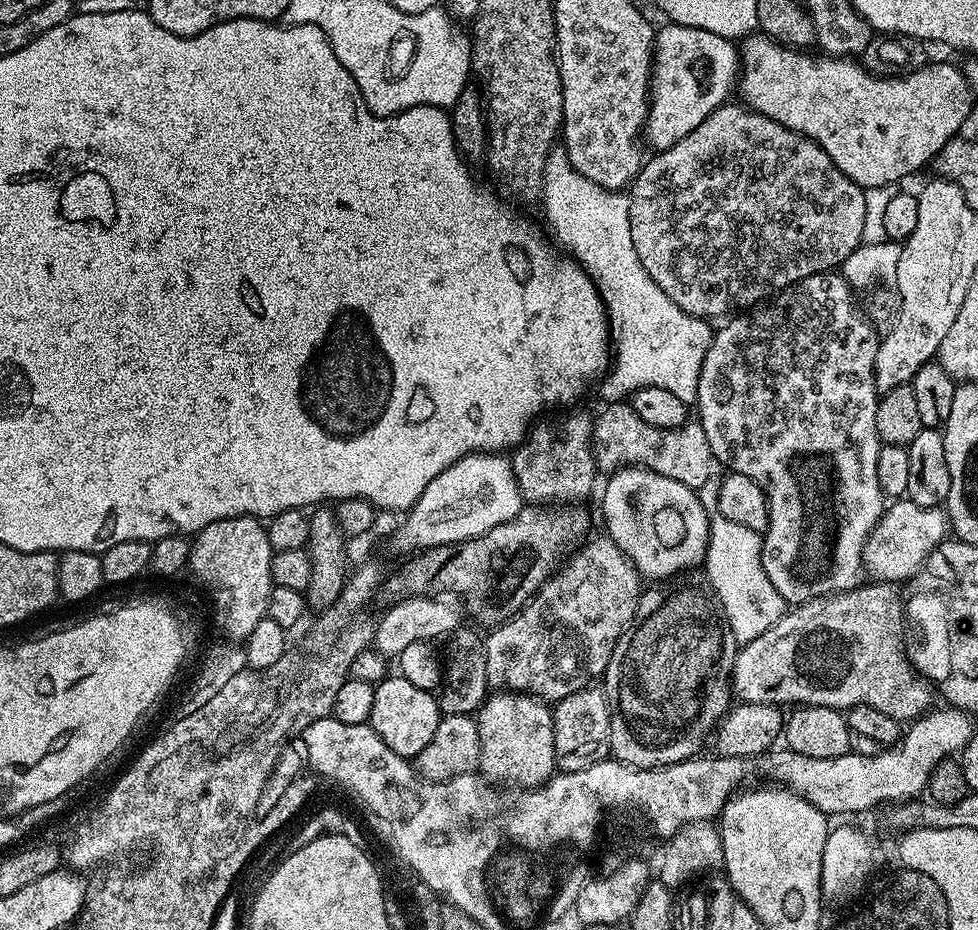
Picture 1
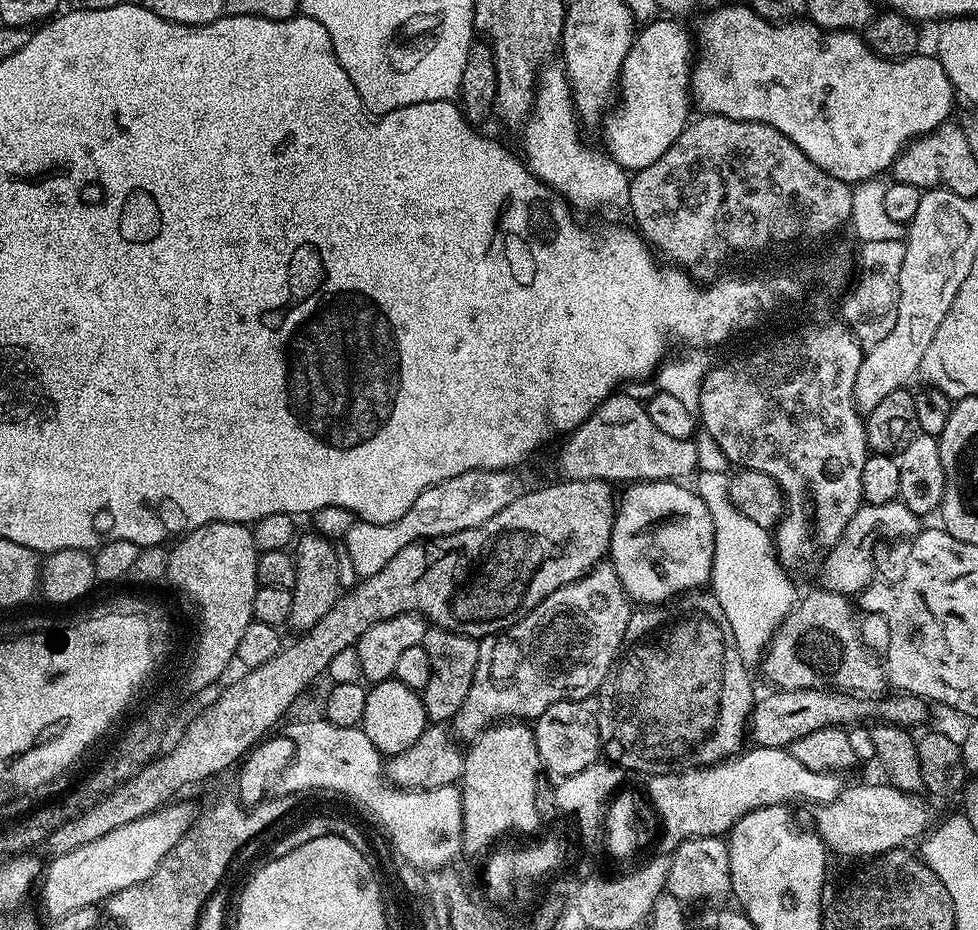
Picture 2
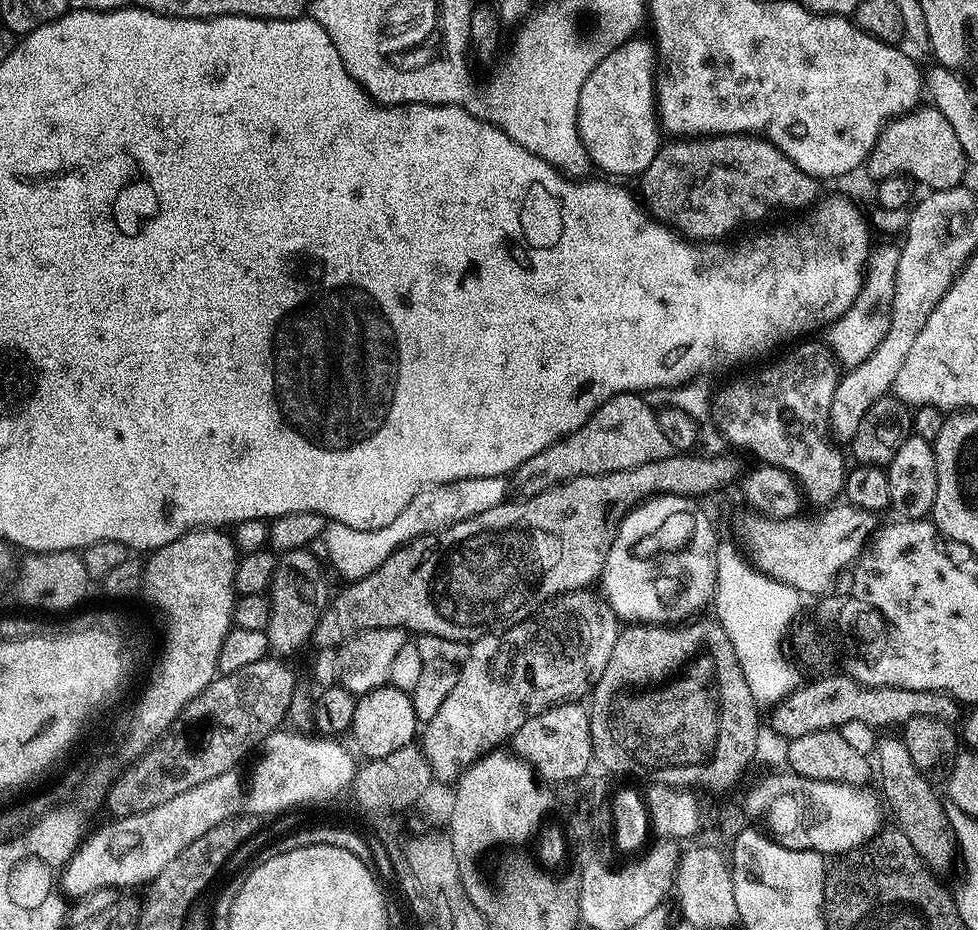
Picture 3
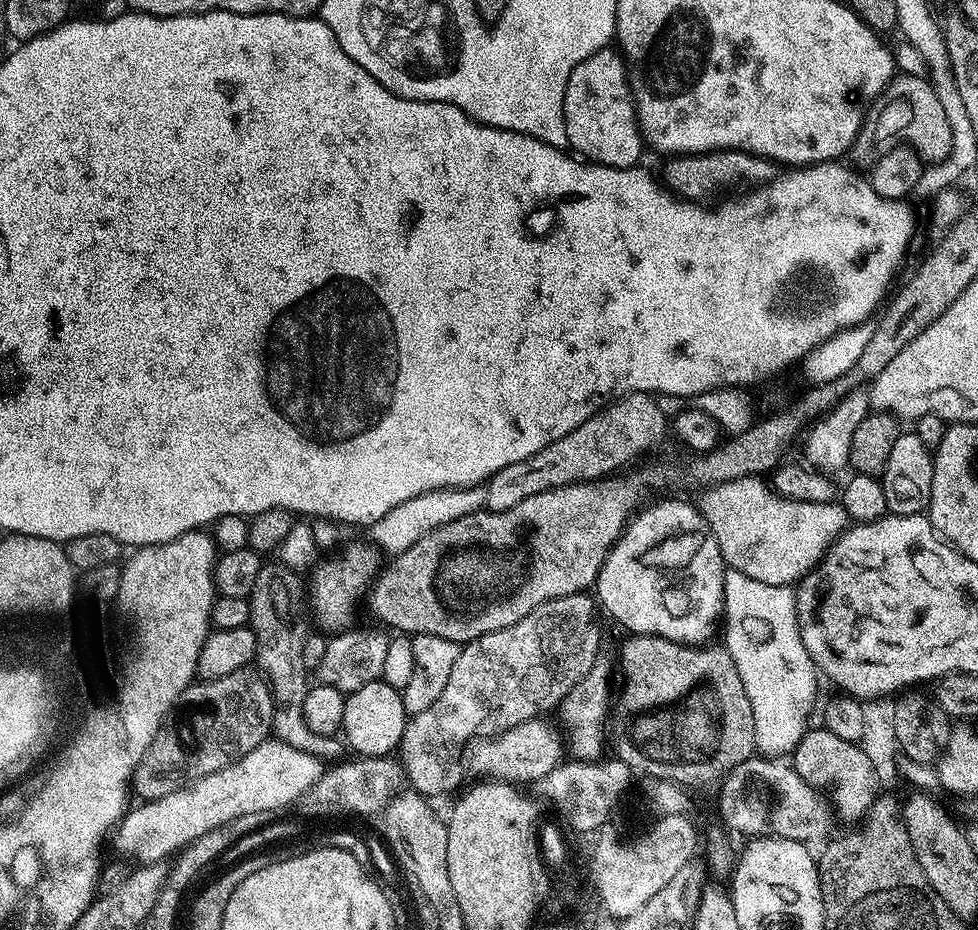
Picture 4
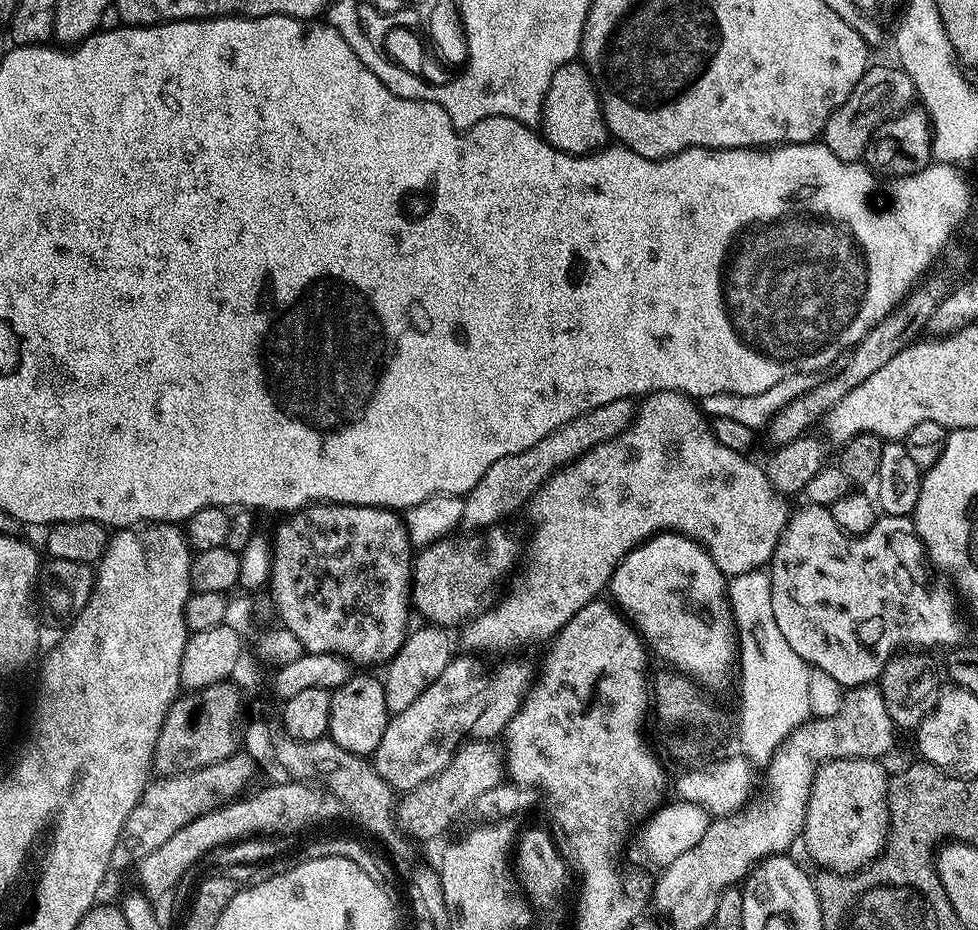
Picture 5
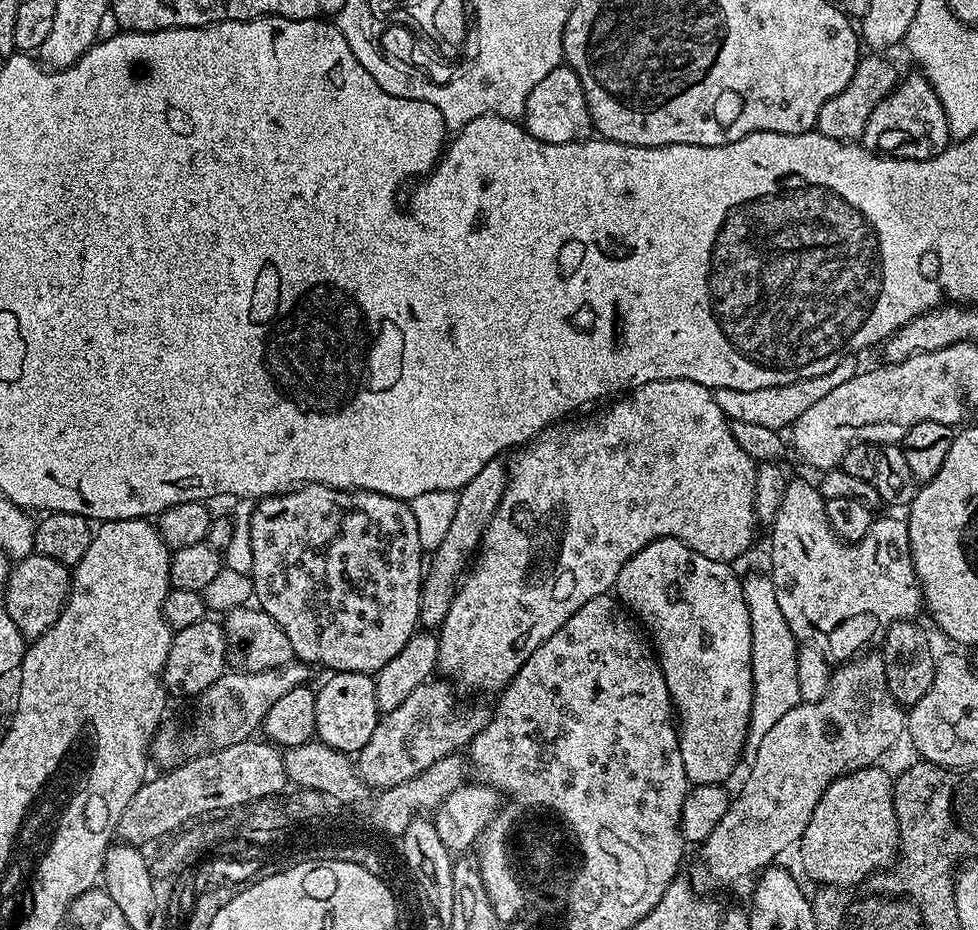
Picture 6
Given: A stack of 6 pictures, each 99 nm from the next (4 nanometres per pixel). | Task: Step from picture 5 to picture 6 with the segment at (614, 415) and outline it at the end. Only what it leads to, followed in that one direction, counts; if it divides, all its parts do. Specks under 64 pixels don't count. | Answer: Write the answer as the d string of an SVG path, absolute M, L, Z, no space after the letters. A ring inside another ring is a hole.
M497 458L486 466L482 466L482 470L478 470L478 474L474 474L474 478L470 478L467 486L459 489L458 507L456 507L454 518L450 522L450 531L446 533L446 538L442 538L441 544L430 553L424 578L420 581L419 627L421 629L439 629L440 624L446 618L446 610L450 608L450 602L480 545L480 539L484 536L484 530L490 522L494 510L498 510L498 502L507 485L508 473L505 461Z

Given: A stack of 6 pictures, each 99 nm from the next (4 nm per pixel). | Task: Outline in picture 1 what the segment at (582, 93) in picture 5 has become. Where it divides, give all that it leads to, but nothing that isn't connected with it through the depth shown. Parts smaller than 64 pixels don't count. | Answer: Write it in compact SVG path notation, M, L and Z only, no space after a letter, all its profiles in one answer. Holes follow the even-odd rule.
M673 22L665 25L654 36L654 71L650 77L650 103L646 113L646 136L648 132L648 140L656 150L674 146L682 138L686 138L686 134L690 134L690 130L701 124L715 108L722 108L729 103L731 96L728 95L734 92L734 85L742 72L741 53L737 47L735 50L729 37Z

